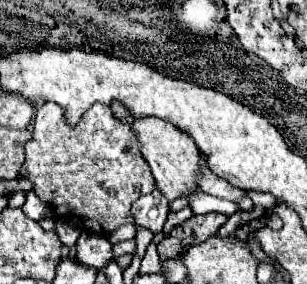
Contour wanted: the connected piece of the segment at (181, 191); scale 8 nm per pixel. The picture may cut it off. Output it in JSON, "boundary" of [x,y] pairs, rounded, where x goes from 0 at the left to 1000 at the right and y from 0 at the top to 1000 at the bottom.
{"boundary":[[[362,366],[362,387],[368,387],[375,415],[420,430],[427,451],[446,465],[446,479],[459,493],[459,542],[479,563],[479,577],[492,585],[492,606],[505,620],[505,641],[511,641],[511,662],[524,669],[524,683],[537,683],[537,697],[550,711],[577,704],[577,697],[622,697],[648,669],[642,599],[655,599],[655,535],[635,514],[635,500],[603,465],[570,451],[557,430],[537,430],[518,415],[440,423],[388,366]]]}

